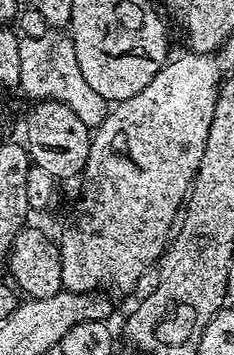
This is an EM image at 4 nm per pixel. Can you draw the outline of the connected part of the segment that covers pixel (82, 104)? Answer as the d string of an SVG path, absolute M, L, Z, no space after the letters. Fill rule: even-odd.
M46 30L44 32L46 33L36 38L23 37L20 41L19 55L22 76L19 87L21 91L24 90L28 95L34 96L33 98L62 97L63 102L84 124L89 128L98 128L106 115L104 109L102 110L104 101L92 93L90 84L82 74L71 35L60 30Z

